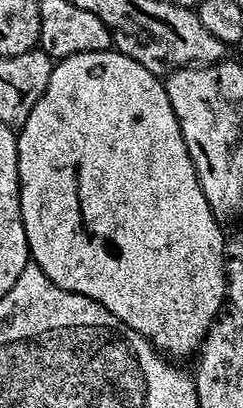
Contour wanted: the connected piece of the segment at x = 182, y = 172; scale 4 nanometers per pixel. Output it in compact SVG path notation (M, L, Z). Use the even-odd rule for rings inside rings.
M117 51L105 53L81 53L63 57L57 62L48 79L44 95L32 107L32 115L16 133L18 139L18 190L20 191L20 211L24 231L30 248L30 259L33 264L48 275L56 287L72 291L92 299L104 306L116 319L120 319L132 331L145 337L159 353L170 359L197 354L202 347L202 340L210 330L211 323L218 318L226 299L226 263L224 250L227 238L222 237L223 226L204 199L204 191L198 182L196 167L188 155L176 111L168 103L168 91L163 78L157 73L140 67L136 59Z

